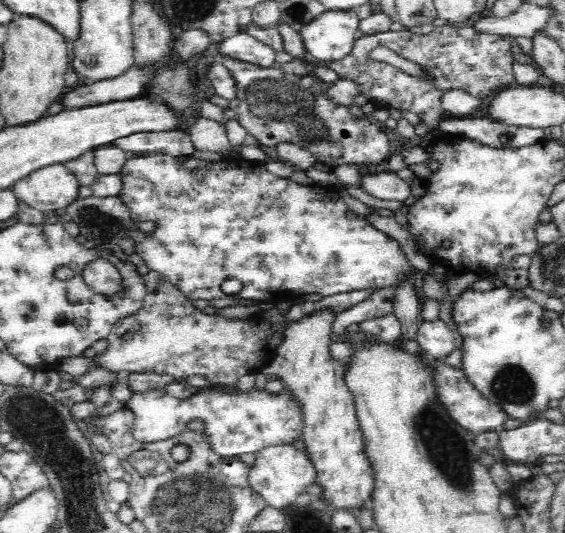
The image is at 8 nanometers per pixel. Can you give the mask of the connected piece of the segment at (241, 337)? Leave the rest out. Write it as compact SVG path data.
M148 272L144 276L144 288L146 288L146 296L144 297L144 306L135 314L130 317L126 317L124 319L121 319L118 321L116 325L112 328L112 331L107 335L108 340L108 351L106 353L102 353L102 355L95 356L94 358L97 359L97 367L106 367L107 369L112 369L113 371L116 371L117 373L122 371L127 371L132 373L158 373L159 375L170 375L174 380L176 381L182 381L186 382L187 378L191 375L203 375L206 377L206 379L210 382L210 387L215 388L216 390L222 391L222 392L232 392L234 389L237 389L236 384L238 383L238 380L243 377L244 375L251 375L251 374L257 374L259 373L266 365L272 361L273 357L275 356L275 351L277 348L278 343L282 341L282 336L284 333L284 330L286 329L286 326L290 322L300 321L300 319L304 319L304 317L310 317L314 316L315 314L321 313L321 312L332 312L332 314L341 313L342 311L346 311L346 309L351 309L354 305L357 305L358 303L361 303L362 301L365 301L368 299L372 293L375 293L377 291L376 287L370 287L370 289L360 289L360 291L350 291L350 293L338 293L338 295L332 295L329 297L324 297L318 302L305 302L301 299L295 300L292 304L292 307L286 313L281 314L278 313L278 309L276 307L273 307L269 311L266 311L263 313L265 318L267 319L267 322L265 323L266 329L264 329L264 324L259 325L256 323L253 325L250 322L250 319L238 319L238 318L232 318L228 319L226 317L222 317L220 315L207 315L196 309L194 307L193 303L188 300L176 287L175 285L172 285L168 282L166 282L166 278L162 278L159 276L158 273L155 272Z

